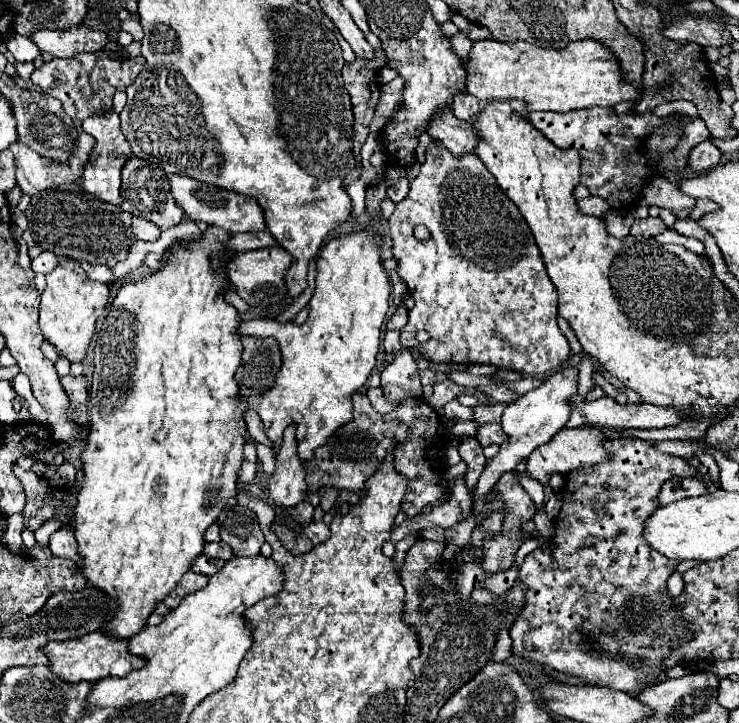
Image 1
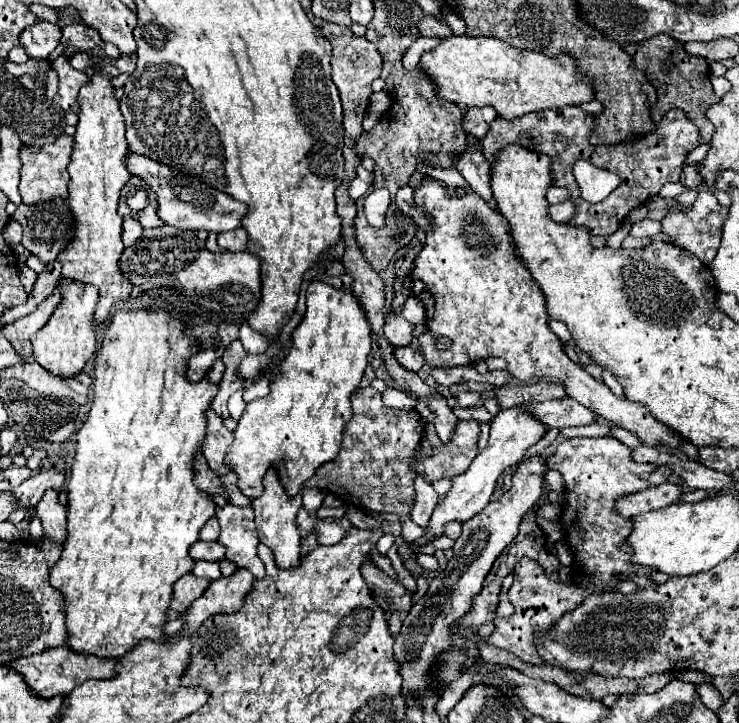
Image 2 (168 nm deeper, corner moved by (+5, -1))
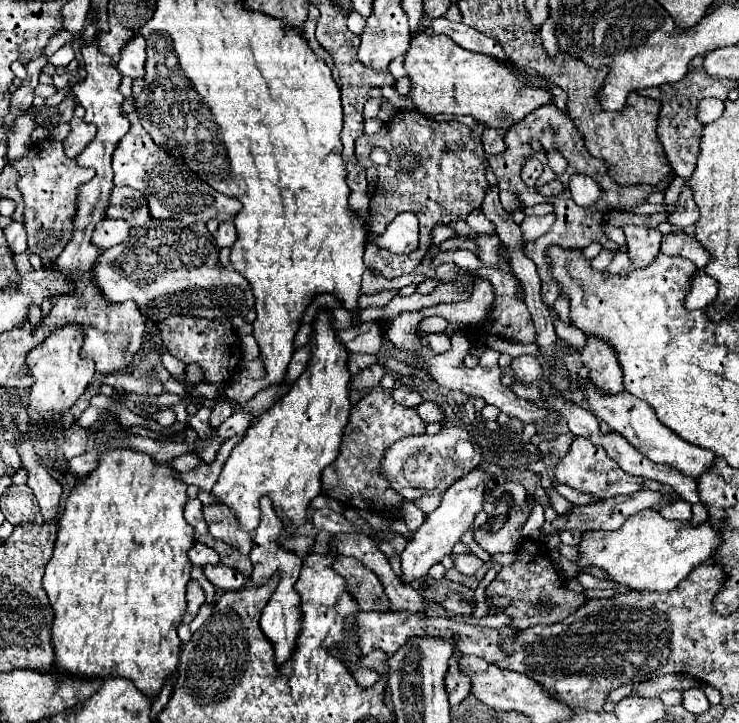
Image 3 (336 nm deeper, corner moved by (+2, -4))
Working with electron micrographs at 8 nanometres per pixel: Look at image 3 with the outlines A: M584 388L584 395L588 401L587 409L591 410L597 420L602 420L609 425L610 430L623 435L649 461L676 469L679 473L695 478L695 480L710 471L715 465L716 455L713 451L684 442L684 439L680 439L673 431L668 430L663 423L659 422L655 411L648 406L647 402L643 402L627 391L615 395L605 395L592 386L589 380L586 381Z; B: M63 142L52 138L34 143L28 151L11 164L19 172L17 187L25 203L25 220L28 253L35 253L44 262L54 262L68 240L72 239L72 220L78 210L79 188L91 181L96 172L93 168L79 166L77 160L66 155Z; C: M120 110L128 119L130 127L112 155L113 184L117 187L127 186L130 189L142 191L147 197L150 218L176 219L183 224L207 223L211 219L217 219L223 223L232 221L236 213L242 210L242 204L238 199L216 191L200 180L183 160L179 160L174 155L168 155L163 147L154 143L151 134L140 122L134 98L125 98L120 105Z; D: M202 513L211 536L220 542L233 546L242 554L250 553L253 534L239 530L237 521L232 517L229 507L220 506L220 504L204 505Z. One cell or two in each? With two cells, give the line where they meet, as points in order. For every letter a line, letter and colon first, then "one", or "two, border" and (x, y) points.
A: one
B: one
C: one
D: one

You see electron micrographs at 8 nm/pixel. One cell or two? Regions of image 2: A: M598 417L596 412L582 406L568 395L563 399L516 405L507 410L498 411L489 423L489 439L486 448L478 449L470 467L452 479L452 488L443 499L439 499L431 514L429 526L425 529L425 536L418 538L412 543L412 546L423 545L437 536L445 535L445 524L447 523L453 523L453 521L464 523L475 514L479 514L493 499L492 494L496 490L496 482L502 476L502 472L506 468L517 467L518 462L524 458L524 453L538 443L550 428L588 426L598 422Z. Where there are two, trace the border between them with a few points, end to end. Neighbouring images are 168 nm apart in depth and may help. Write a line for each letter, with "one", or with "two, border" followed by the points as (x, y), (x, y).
A: two, border (525, 404), (536, 417), (549, 428)

